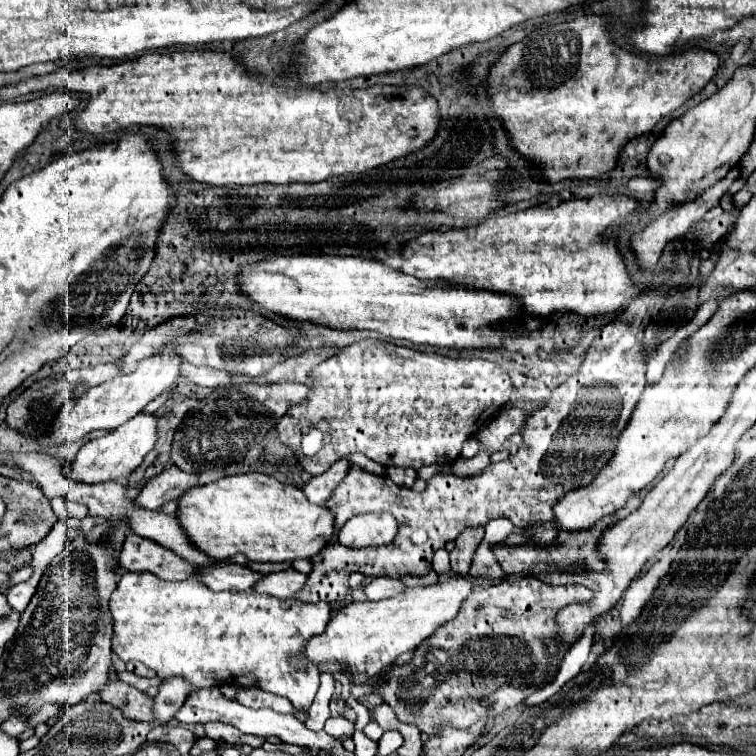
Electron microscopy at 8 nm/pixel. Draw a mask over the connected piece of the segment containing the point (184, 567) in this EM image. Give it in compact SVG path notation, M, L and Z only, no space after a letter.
M135 533L127 535L119 563L127 571L133 573L149 571L159 579L167 579L167 581L191 579L195 573L195 567L183 561L181 557L177 557L173 551L145 537L137 537Z

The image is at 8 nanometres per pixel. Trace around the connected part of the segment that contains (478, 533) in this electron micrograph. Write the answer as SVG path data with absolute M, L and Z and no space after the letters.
M479 525L479 527L465 529L461 533L461 537L457 537L455 549L449 553L451 555L451 571L455 575L465 575L469 571L471 559L475 555L475 549L483 541L483 535L485 535L485 525Z

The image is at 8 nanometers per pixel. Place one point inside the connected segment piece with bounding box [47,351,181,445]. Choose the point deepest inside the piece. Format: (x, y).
(104, 407)

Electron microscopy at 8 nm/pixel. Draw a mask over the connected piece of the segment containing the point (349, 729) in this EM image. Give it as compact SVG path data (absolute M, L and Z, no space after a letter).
M343 716L329 718L325 723L325 732L337 739L343 736L351 737L354 730L354 724L349 722Z

